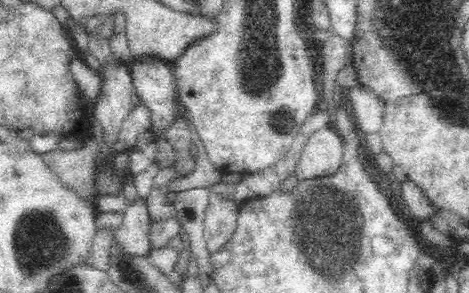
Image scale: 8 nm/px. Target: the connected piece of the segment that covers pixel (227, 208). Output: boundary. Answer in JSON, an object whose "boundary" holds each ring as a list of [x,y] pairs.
{"boundary":[[[220,193],[208,194],[208,203],[202,214],[203,236],[207,248],[218,251],[231,236],[236,227],[236,210],[238,206],[233,198],[225,198]]]}

